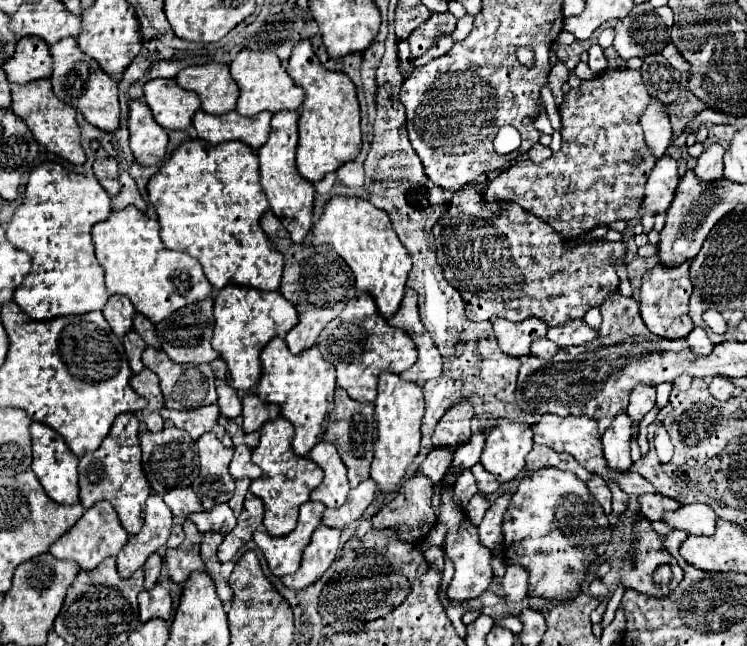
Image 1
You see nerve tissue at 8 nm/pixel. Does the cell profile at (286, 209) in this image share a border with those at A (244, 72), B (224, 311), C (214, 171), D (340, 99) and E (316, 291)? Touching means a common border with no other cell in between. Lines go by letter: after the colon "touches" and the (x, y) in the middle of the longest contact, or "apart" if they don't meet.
A: touches (285, 109)
B: apart
C: touches (259, 180)
D: touches (295, 152)
E: touches (284, 226)

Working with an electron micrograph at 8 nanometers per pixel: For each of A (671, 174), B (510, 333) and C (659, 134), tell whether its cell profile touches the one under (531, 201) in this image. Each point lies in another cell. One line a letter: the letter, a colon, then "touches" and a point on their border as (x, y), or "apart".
A: touches (646, 181)
B: apart
C: touches (642, 130)

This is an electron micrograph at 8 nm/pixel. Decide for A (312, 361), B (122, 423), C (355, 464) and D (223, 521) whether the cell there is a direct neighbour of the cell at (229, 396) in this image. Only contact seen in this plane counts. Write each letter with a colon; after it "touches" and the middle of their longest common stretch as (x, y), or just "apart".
A: apart
B: apart
C: apart
D: apart

